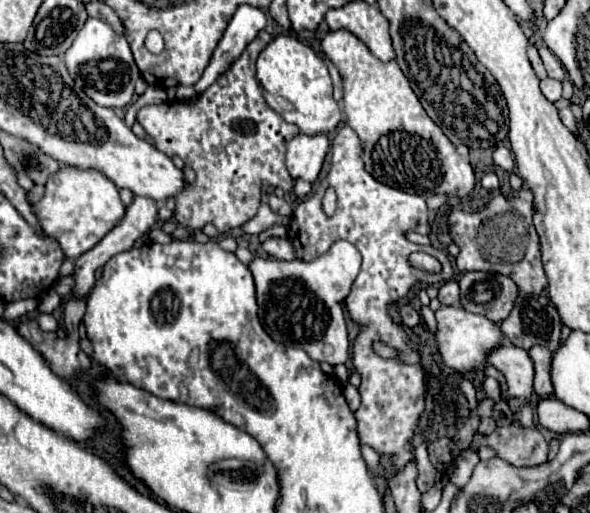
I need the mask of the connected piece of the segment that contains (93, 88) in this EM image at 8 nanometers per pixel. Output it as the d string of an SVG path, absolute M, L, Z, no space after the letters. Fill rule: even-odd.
M88 17L86 25L66 51L64 61L76 87L80 87L94 103L110 109L124 109L132 103L134 85L140 71L134 63L128 41L122 35L116 35L108 23Z

